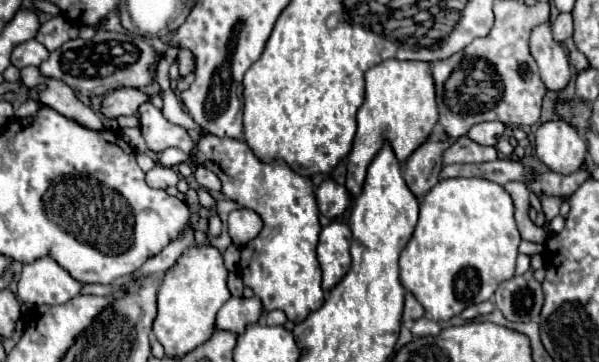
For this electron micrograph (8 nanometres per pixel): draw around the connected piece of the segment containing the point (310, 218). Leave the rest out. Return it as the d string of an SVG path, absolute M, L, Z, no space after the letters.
M173 46L159 60L156 81L164 92L161 112L169 122L199 132L197 154L193 164L203 164L205 168L213 170L223 184L221 192L229 200L237 202L243 208L251 208L261 216L263 230L257 238L243 246L239 272L243 276L245 286L249 286L255 292L255 296L261 298L263 308L267 312L283 310L291 322L299 324L301 320L305 320L305 316L309 316L309 312L317 310L325 300L325 292L321 288L321 266L315 252L321 222L313 180L293 172L283 160L259 160L245 140L219 138L195 126L195 120L183 112L181 102L170 86L169 69L177 57L177 52L179 48Z

